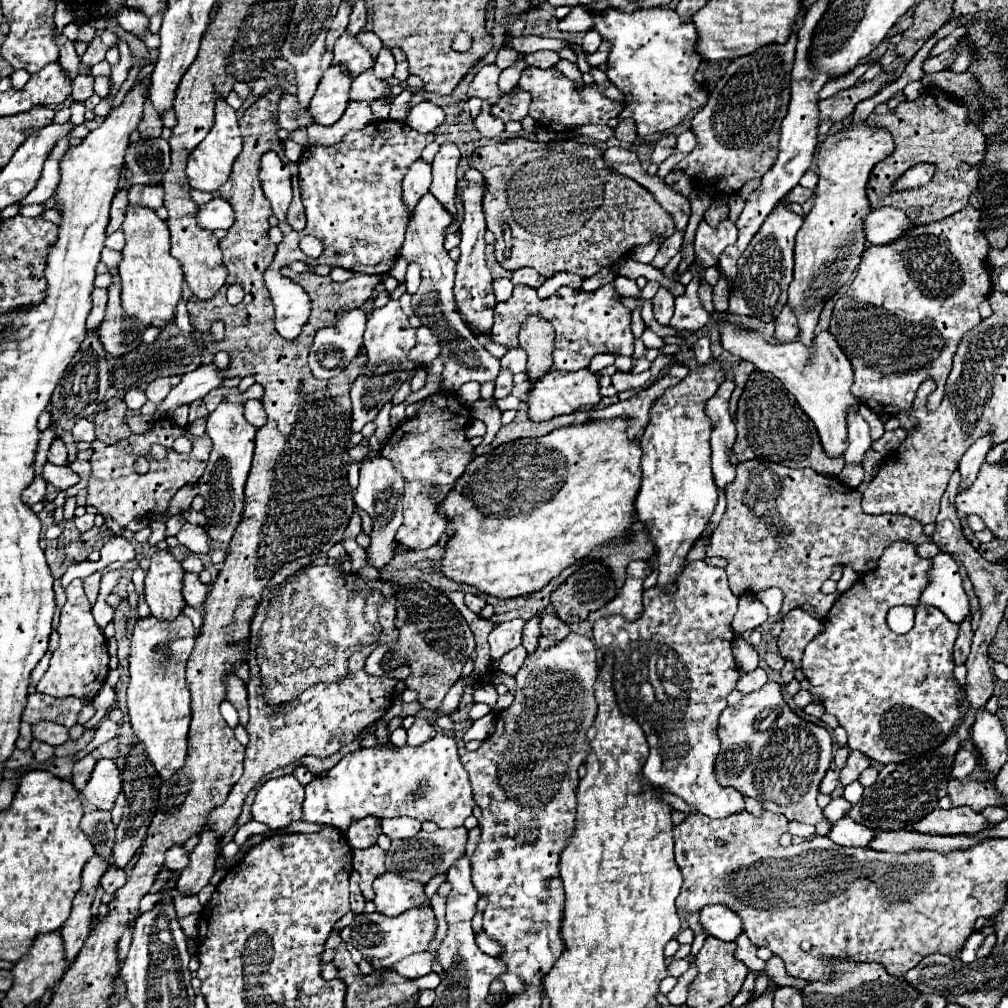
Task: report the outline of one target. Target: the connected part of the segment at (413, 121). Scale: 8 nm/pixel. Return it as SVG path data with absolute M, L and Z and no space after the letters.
M421 102L417 106L411 108L409 118L405 120L411 128L415 128L417 132L433 132L437 126L441 126L445 122L445 113L441 106L433 104L433 102Z

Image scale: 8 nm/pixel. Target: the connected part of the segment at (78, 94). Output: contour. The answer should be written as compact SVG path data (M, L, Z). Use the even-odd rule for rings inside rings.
M87 74L77 76L73 80L73 94L71 94L71 98L77 100L77 102L85 102L91 94L93 94L93 76L87 76Z

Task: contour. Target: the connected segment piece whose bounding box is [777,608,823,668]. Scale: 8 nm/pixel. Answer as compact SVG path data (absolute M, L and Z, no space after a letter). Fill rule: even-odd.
M793 608L789 614L783 616L783 632L781 632L779 640L777 640L779 654L785 660L795 662L797 668L799 668L805 646L819 632L823 632L823 622L821 620L809 616L801 608Z

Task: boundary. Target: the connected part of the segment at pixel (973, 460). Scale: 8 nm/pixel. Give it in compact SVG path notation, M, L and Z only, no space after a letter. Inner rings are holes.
M983 436L979 440L975 440L975 444L963 454L961 462L959 462L959 474L961 474L961 484L959 488L969 488L977 474L979 474L979 468L981 464L985 462L985 454L991 450L991 436Z

